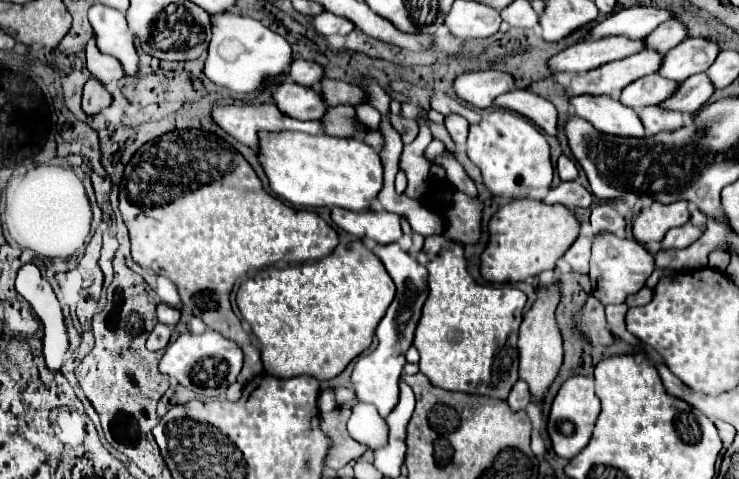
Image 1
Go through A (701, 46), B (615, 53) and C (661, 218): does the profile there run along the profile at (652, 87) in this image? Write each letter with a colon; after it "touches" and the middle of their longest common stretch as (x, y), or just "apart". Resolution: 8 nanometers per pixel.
A: touches (667, 78)
B: apart
C: apart

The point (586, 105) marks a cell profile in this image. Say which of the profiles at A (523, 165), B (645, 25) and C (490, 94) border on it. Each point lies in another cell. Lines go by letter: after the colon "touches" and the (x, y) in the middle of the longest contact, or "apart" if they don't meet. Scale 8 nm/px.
A: apart
B: apart
C: apart

